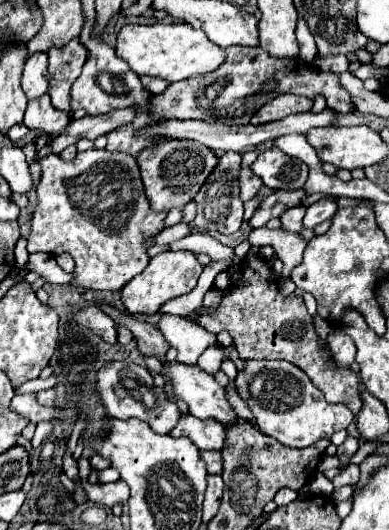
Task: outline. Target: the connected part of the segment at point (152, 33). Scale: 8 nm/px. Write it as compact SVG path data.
M157 22L151 26L127 24L121 28L117 36L117 52L139 76L147 74L147 76L163 78L169 84L187 80L193 76L209 74L217 70L227 56L225 50L213 44L203 30L197 30L185 22L171 22L171 24Z

